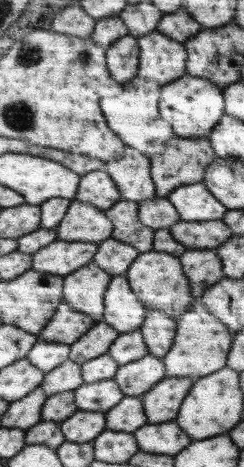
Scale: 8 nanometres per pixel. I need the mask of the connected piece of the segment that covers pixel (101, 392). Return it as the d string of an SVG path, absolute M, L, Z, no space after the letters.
M114 378L90 384L83 382L74 392L78 410L92 412L108 412L124 398Z

